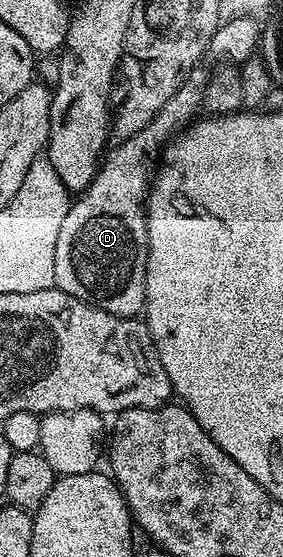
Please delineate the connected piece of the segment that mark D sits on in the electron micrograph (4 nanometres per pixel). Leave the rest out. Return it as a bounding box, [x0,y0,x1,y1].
[54,66,207,318]

